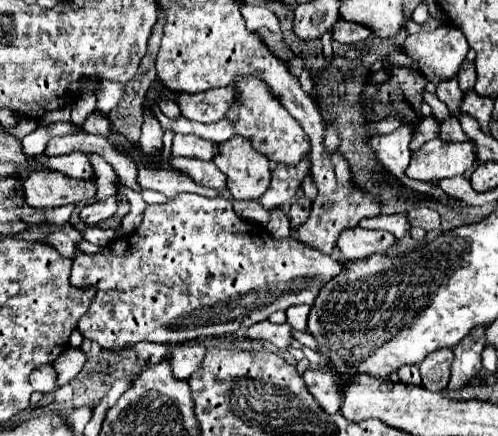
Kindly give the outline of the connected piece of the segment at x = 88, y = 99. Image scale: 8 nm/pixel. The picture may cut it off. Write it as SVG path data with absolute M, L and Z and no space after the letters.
M95 94L89 96L81 96L71 110L71 122L73 124L83 124L83 120L95 110Z

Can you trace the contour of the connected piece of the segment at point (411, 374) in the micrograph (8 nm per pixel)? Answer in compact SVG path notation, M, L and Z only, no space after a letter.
M403 366L403 368L399 368L397 370L397 376L399 376L399 380L401 382L411 382L411 380L421 380L421 376L419 376L419 370L417 370L417 366Z

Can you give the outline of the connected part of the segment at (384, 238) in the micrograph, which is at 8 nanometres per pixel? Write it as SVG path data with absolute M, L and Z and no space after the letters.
M351 228L339 236L337 244L343 260L363 260L373 254L387 254L387 250L399 242L393 234L383 230Z

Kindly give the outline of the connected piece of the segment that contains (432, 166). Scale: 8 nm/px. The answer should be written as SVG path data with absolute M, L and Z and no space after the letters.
M433 138L411 158L407 168L407 176L429 182L433 178L451 178L461 176L467 168L477 164L477 148L475 142L447 142L441 138Z

